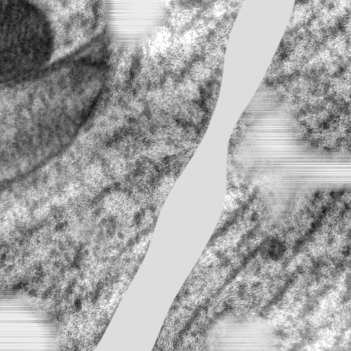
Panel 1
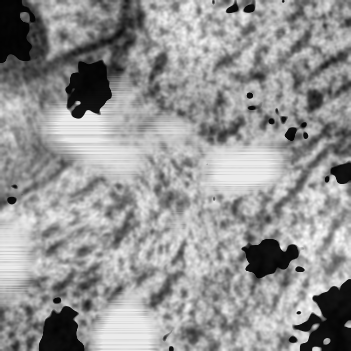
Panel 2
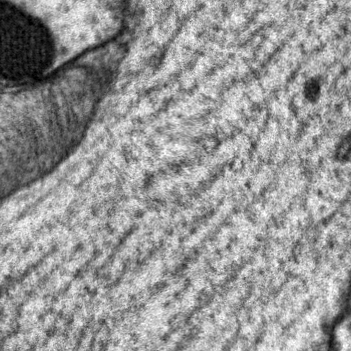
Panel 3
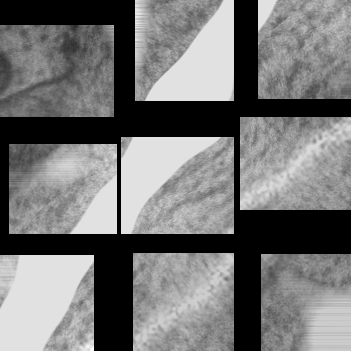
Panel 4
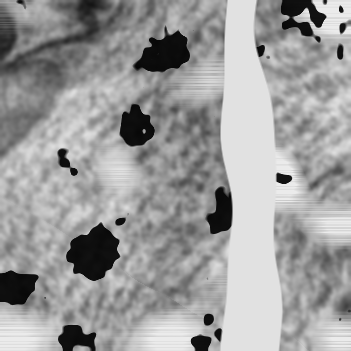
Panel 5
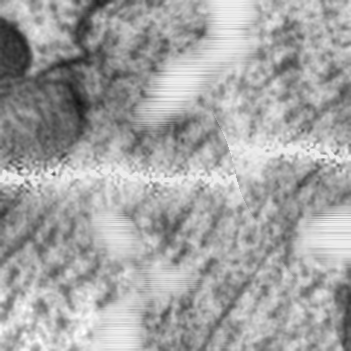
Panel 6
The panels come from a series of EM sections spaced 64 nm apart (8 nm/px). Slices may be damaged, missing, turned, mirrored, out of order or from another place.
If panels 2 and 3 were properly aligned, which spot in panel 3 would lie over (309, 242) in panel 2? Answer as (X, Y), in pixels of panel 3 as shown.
(311, 249)

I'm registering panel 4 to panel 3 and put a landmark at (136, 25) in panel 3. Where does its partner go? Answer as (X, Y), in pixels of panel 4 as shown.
(85, 65)

